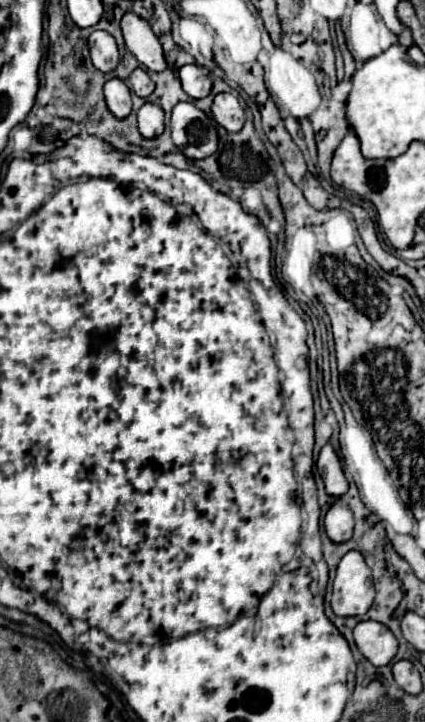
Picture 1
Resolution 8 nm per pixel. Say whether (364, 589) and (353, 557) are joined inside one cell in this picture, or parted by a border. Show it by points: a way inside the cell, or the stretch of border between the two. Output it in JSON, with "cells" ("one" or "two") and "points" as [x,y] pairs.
{"cells":"one","points":[[360,576]]}

